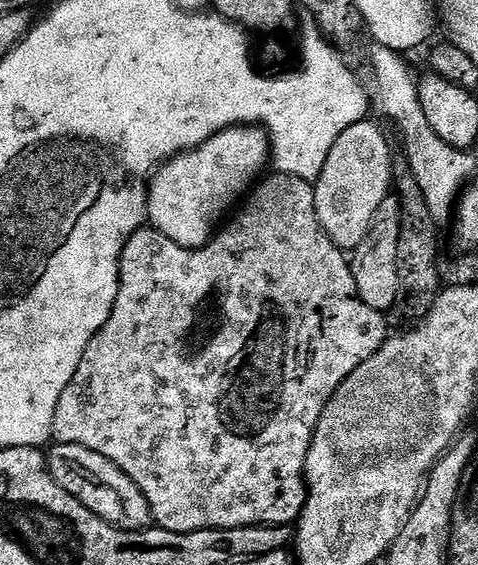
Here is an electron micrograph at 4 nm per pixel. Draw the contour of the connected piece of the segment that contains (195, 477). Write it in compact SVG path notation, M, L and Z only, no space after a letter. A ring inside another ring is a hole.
M284 172L264 175L242 201L242 208L243 212L236 211L204 248L177 246L177 242L165 238L165 234L150 226L138 228L129 242L125 242L125 250L119 259L119 289L109 322L105 322L89 342L81 366L77 366L73 374L73 382L65 386L65 394L61 394L61 402L57 402L57 414L53 418L51 435L58 443L85 446L85 450L93 450L121 466L121 470L137 482L137 490L141 490L147 499L152 521L170 532L240 528L254 524L294 525L307 501L307 455L325 406L337 386L341 386L361 362L370 358L389 335L383 321L386 320L384 313L375 312L361 302L351 273L351 262L344 249L338 248L325 234L317 218L312 181Z

